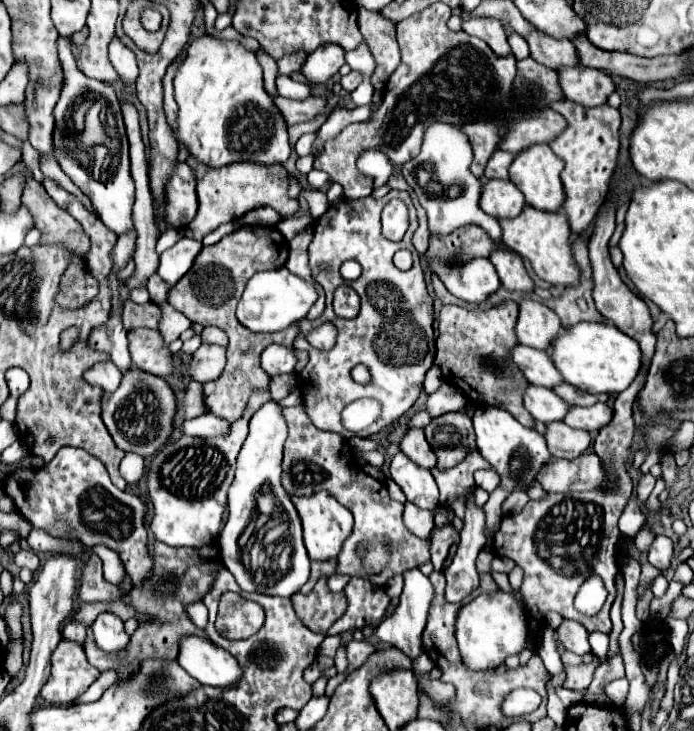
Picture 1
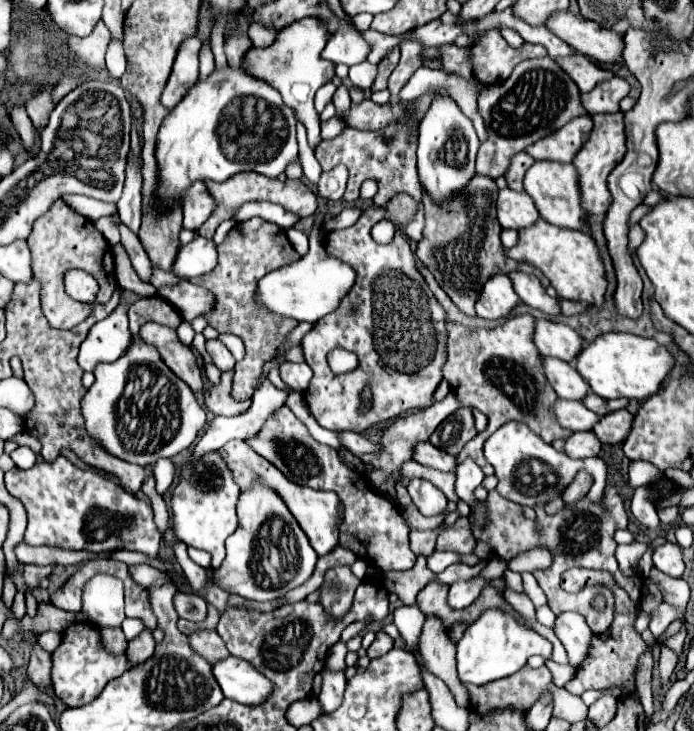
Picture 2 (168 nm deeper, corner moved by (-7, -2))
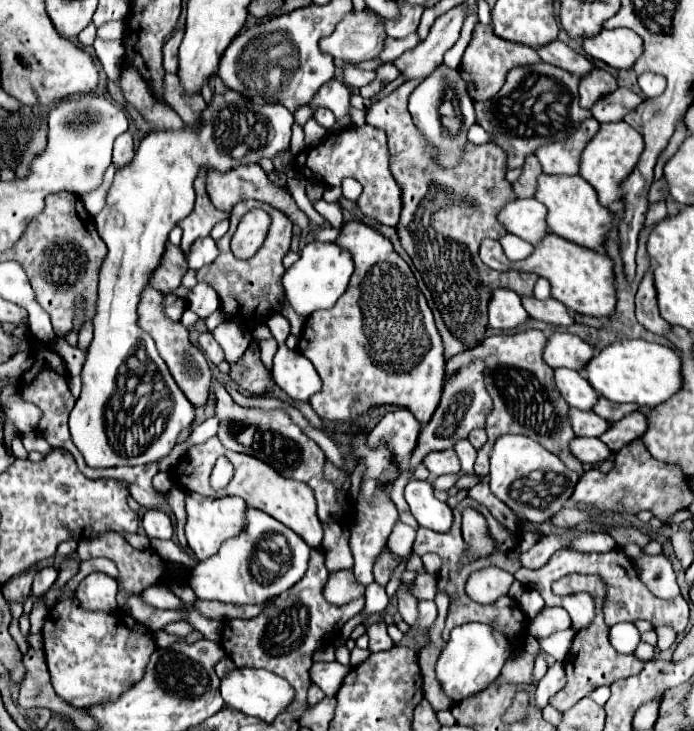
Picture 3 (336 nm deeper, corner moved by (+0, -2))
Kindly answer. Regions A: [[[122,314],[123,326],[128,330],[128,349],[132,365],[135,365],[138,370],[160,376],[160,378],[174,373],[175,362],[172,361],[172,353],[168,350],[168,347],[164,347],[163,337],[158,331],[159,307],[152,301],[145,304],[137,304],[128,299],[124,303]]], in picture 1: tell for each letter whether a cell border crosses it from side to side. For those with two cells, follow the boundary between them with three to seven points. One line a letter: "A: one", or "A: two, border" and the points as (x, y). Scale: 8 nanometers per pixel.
A: two, border (157, 329), (140, 326), (128, 331)

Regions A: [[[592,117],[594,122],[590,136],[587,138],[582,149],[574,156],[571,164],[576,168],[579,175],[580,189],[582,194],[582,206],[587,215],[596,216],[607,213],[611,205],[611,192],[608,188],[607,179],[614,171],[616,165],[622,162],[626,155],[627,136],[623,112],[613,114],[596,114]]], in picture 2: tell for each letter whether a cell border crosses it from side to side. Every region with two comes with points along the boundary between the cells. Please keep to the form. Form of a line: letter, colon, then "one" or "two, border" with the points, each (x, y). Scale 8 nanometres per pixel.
A: one

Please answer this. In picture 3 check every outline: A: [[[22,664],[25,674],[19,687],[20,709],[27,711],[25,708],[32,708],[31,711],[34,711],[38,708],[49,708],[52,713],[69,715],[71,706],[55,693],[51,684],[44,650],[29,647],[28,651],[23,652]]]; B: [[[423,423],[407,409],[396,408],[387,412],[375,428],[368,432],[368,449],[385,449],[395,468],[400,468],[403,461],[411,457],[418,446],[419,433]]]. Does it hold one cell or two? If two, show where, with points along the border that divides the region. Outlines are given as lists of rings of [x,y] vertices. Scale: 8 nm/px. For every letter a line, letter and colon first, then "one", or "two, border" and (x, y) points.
A: one
B: one

